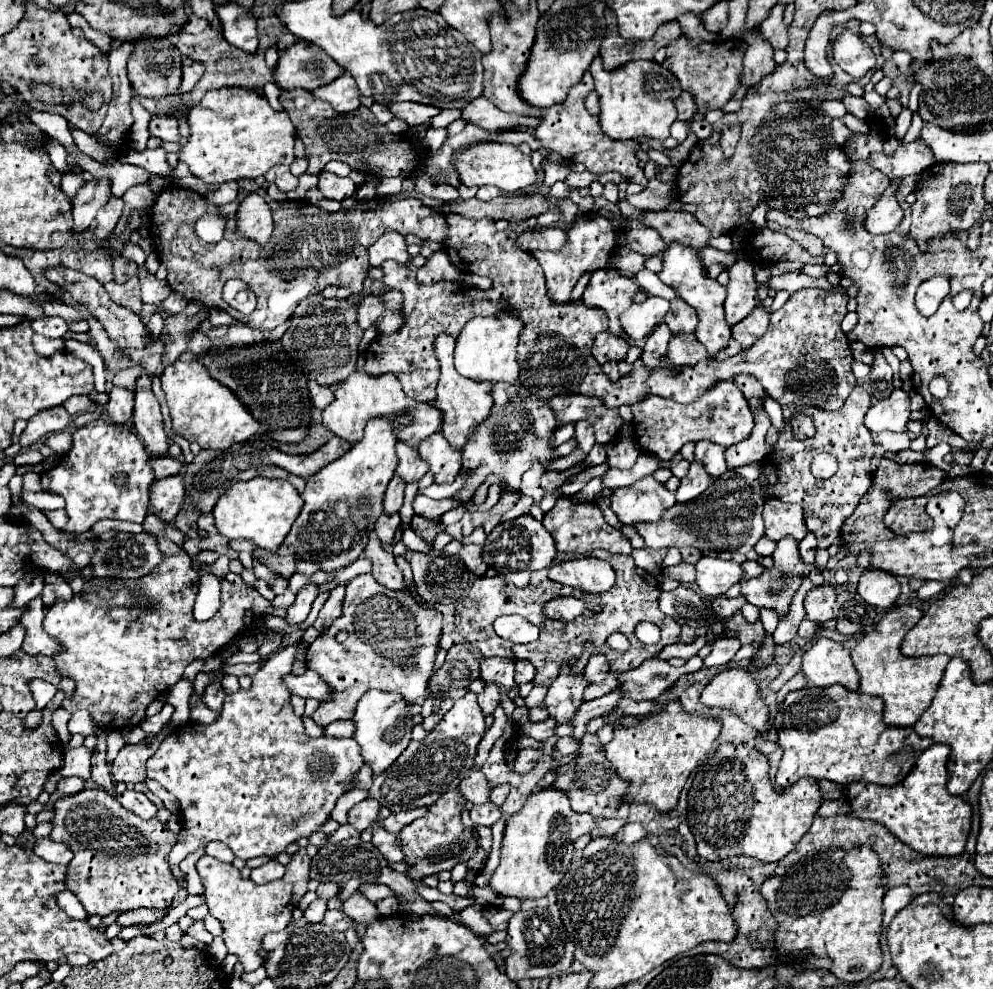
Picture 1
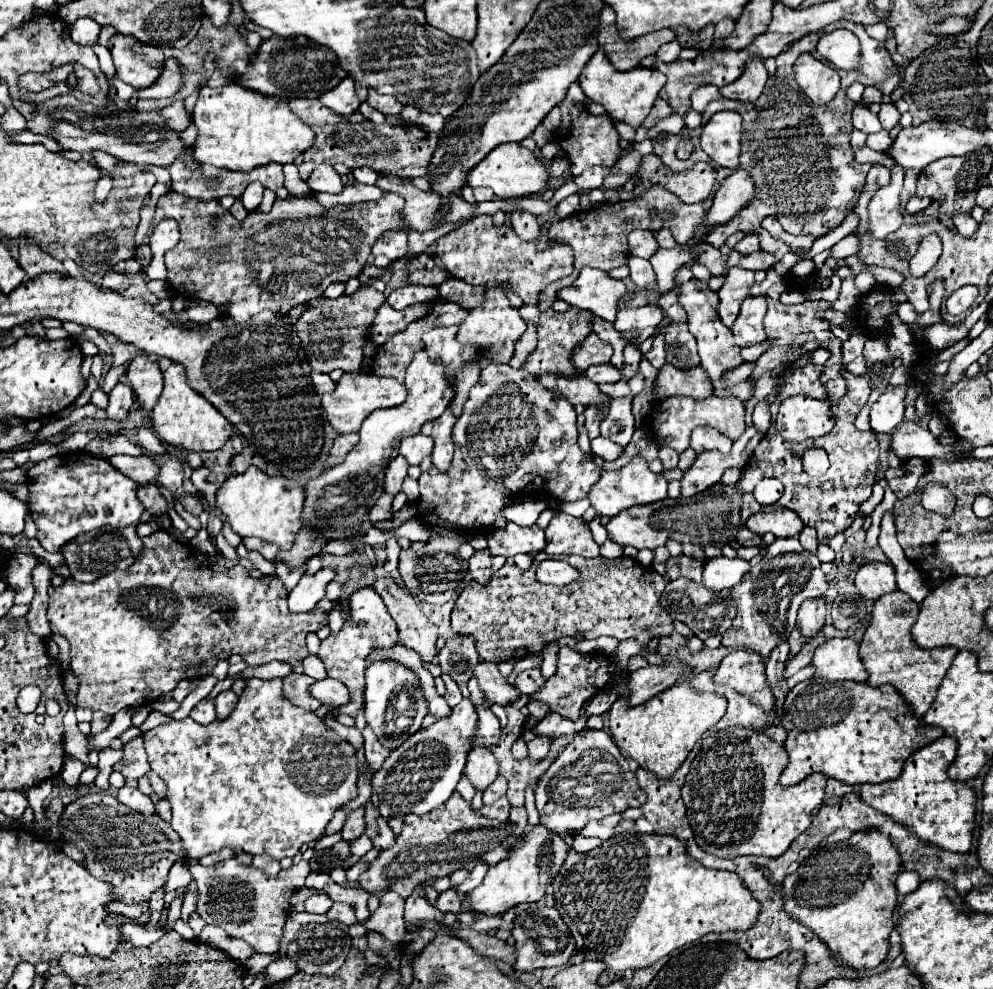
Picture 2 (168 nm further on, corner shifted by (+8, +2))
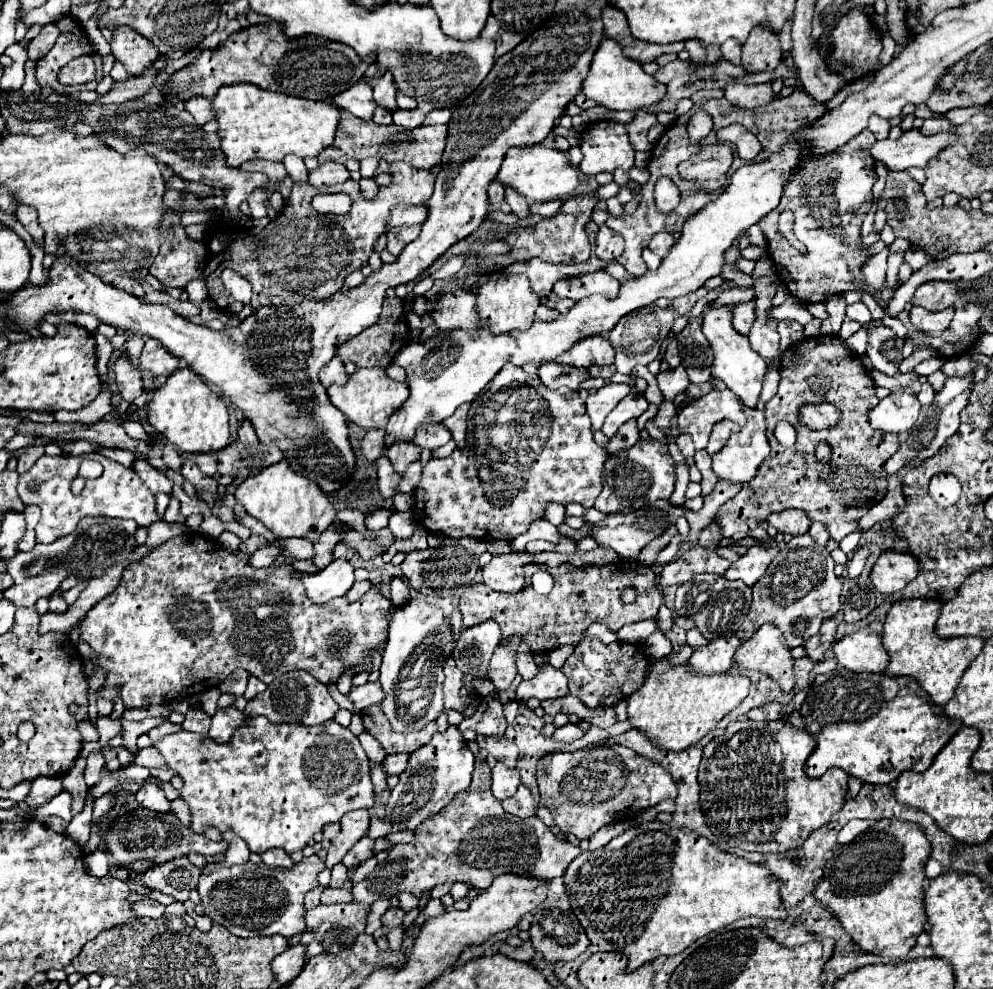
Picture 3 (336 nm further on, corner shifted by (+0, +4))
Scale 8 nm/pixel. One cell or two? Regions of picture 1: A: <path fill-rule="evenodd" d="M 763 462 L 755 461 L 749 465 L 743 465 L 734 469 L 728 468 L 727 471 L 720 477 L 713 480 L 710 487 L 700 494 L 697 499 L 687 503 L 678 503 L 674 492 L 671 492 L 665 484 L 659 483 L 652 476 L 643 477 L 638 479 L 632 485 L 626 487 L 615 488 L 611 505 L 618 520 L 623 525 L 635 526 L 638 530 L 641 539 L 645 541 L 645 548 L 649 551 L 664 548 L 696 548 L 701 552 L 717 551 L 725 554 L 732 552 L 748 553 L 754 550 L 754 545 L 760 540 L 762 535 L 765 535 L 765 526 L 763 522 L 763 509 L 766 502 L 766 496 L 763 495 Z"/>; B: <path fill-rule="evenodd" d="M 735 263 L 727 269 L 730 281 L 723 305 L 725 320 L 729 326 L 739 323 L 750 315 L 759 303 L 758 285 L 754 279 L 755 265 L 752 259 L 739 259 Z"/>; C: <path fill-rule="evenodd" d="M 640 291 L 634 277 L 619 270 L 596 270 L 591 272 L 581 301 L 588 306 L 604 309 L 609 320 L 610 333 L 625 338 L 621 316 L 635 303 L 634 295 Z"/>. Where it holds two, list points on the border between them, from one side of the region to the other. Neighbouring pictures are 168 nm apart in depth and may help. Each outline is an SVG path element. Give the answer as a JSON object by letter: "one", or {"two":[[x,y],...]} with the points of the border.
{"A":{"two":[[677,502],[654,523],[638,523],[634,525]]},"B":"one","C":"one"}

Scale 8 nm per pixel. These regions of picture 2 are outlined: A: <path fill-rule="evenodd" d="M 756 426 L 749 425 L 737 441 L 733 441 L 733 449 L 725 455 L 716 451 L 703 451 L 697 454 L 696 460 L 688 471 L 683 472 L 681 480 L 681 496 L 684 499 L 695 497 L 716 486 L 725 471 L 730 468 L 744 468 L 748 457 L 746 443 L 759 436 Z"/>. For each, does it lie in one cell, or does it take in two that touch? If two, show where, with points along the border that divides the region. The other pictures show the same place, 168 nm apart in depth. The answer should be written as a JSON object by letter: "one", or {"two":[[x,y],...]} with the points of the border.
{"A":"one"}

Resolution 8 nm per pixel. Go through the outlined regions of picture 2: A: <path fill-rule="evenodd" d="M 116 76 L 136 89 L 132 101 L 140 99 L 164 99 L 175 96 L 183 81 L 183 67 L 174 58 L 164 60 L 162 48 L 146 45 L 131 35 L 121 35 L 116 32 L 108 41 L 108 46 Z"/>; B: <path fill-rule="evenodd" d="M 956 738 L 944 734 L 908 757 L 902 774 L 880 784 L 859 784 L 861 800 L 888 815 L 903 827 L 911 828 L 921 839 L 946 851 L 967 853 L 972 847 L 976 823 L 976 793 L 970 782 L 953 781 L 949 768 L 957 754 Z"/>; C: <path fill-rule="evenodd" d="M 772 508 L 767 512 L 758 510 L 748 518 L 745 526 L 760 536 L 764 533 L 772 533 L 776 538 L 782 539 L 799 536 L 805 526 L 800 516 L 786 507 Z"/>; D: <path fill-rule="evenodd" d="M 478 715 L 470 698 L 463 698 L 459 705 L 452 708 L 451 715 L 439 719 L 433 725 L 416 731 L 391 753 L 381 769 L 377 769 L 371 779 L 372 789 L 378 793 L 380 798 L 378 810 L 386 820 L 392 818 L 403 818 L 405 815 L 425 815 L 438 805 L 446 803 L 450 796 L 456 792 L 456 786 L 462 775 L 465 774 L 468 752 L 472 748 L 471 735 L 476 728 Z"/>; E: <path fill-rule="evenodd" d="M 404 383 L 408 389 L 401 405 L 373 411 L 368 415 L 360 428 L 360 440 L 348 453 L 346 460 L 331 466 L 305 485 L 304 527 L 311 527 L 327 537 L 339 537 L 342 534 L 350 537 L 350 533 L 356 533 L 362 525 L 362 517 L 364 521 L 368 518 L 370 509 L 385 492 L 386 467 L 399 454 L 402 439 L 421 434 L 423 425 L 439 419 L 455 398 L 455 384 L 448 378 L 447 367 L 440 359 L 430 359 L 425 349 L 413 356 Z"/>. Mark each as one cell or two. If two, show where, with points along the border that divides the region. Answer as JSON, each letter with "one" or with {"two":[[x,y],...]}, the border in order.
{"A":{"two":[[165,60],[159,75],[153,82],[136,90]]},"B":"one","C":"one","D":"one","E":"one"}

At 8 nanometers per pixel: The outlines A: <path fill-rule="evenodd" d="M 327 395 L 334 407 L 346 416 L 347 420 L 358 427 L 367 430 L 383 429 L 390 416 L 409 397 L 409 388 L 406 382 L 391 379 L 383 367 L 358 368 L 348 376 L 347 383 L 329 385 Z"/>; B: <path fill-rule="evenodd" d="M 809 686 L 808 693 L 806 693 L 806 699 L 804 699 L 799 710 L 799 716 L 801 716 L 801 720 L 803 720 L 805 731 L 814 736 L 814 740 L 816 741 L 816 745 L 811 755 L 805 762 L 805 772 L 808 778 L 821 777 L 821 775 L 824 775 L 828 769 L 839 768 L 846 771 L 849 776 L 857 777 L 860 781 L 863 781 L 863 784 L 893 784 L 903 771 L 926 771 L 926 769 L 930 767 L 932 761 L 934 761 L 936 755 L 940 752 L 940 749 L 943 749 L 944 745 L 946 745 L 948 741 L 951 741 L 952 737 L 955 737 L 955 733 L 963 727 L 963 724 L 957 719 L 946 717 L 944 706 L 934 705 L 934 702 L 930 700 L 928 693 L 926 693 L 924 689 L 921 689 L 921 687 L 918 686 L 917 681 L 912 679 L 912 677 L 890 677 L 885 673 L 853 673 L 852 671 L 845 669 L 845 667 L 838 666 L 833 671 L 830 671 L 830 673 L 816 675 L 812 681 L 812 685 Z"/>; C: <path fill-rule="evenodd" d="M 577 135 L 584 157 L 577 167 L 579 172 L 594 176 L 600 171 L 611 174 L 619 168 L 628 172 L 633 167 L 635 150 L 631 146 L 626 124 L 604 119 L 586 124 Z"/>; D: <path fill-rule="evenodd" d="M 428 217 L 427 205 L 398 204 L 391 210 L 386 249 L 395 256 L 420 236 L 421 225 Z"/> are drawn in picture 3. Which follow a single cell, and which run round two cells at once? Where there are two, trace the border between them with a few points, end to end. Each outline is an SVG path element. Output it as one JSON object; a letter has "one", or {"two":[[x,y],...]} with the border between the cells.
{"A":"one","B":"one","C":"one","D":{"two":[[420,226],[416,224],[389,228]]}}

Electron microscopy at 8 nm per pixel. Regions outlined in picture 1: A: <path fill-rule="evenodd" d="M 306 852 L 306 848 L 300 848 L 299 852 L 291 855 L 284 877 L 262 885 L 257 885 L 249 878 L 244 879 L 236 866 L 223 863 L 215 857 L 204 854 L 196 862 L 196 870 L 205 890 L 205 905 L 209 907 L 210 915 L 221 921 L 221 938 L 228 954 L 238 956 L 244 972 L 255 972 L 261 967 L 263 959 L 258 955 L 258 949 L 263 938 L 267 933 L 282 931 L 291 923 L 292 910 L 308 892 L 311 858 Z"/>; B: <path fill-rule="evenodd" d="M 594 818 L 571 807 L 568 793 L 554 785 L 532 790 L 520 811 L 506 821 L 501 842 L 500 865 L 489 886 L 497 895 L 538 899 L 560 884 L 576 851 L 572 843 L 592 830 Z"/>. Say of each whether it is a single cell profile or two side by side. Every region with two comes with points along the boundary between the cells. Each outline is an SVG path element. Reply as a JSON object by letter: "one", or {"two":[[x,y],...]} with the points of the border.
{"A":"one","B":"one"}

